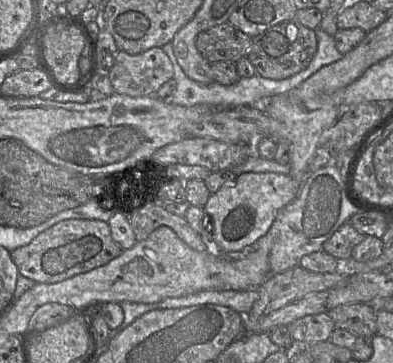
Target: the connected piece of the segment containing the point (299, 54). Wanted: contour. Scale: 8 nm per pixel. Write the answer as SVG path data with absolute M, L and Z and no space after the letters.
M293 19L280 22L253 36L246 57L254 65L258 75L279 80L291 77L308 67L317 48L318 41L315 30Z

